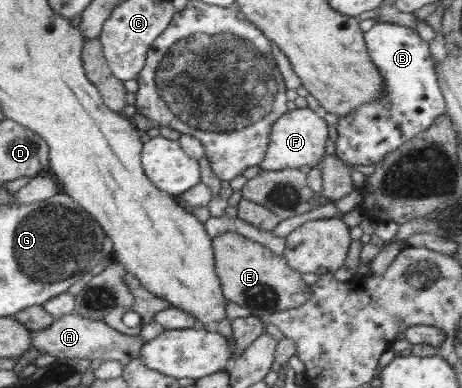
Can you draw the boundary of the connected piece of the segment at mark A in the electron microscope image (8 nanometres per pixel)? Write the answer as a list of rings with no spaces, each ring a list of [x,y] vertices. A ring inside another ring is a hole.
[[[75,312],[56,317],[55,322],[49,328],[31,331],[31,348],[36,348],[41,354],[51,354],[57,359],[85,358],[85,360],[117,360],[124,367],[131,360],[139,358],[139,352],[143,348],[141,335],[131,336],[123,334],[105,324],[103,320],[85,318]]]

